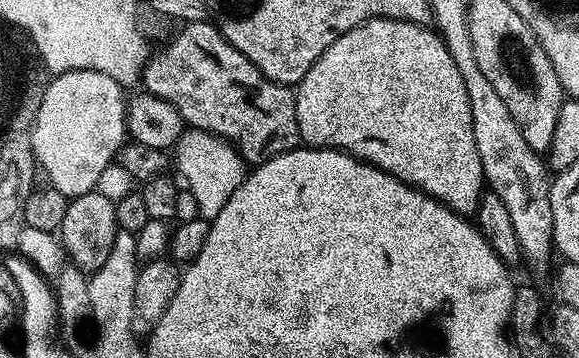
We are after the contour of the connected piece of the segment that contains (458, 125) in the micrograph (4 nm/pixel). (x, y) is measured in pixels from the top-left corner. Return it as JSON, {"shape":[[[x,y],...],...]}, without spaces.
{"shape":[[[369,19],[366,23],[361,23],[358,27],[352,27],[347,33],[343,33],[343,37],[335,40],[321,54],[319,61],[315,61],[315,65],[311,65],[311,69],[307,69],[304,77],[295,84],[295,94],[297,97],[295,113],[302,144],[345,151],[348,155],[353,155],[365,163],[373,163],[379,169],[394,175],[399,181],[410,183],[412,187],[419,188],[432,199],[444,203],[458,215],[469,217],[476,212],[477,202],[481,199],[487,184],[483,165],[479,161],[479,149],[475,149],[475,133],[471,125],[471,101],[467,101],[467,85],[463,85],[463,76],[455,66],[451,53],[447,53],[447,45],[436,30],[419,23],[408,23],[402,19]]]}

